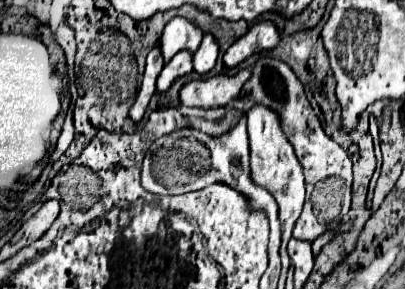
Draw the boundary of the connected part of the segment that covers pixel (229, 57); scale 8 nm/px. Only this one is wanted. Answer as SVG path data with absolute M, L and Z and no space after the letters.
M259 22L235 44L231 44L231 48L225 52L223 56L225 68L235 68L237 64L241 64L243 60L247 60L257 52L269 52L277 46L277 42L279 42L277 28L271 22Z

